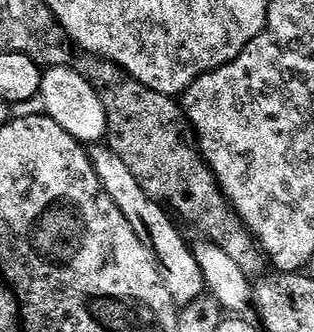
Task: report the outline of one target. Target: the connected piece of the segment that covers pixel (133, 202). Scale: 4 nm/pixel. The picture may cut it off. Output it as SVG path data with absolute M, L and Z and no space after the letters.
M94 145L89 148L89 152L104 189L112 197L112 201L116 201L120 213L128 217L128 225L136 229L136 237L140 237L140 241L144 241L144 245L148 245L150 252L158 258L158 267L162 270L164 285L168 285L168 293L172 293L179 308L184 308L190 302L205 296L207 289L204 273L200 273L200 265L194 256L194 248L189 242L186 244L185 237L178 232L179 224L172 218L171 212L163 204L148 197L144 189L140 189L140 181L132 177L128 165L124 165L124 161L116 157L116 153L110 146Z

